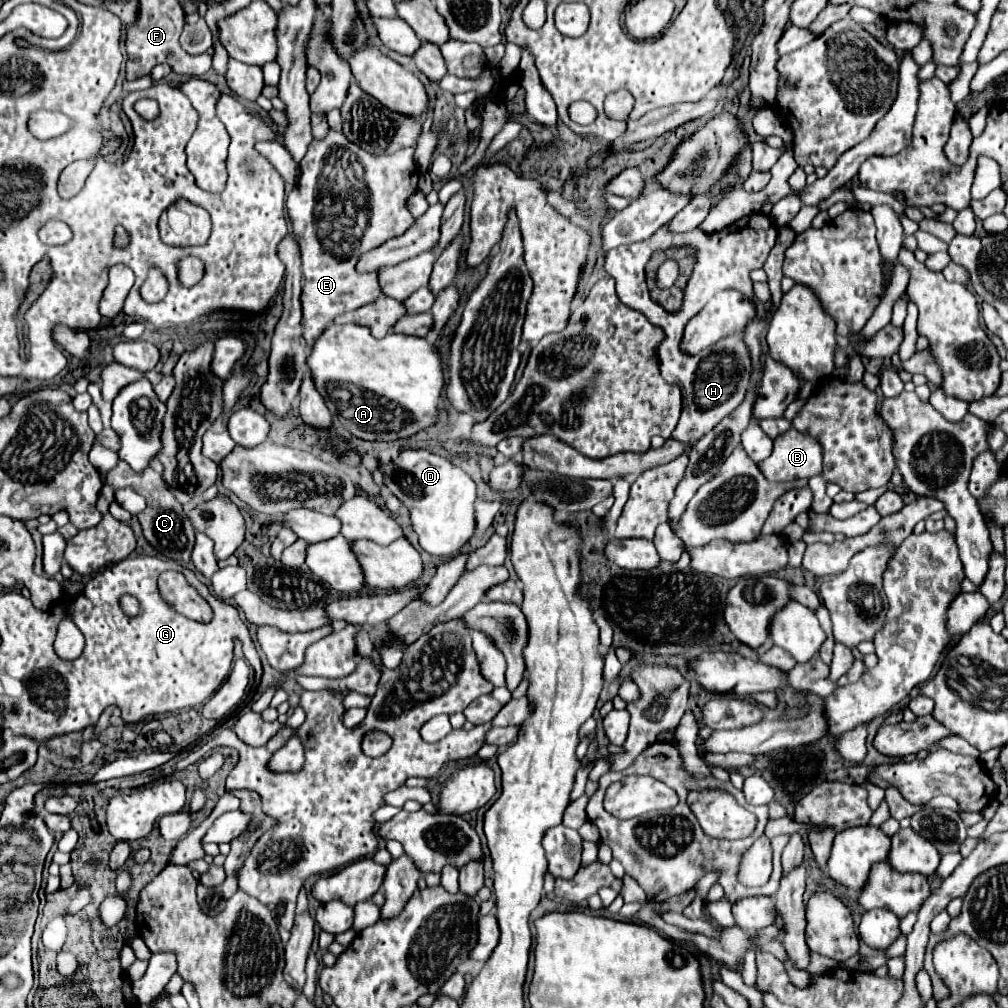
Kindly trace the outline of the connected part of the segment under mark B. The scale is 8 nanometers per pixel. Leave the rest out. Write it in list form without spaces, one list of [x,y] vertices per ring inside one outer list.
[[[789,428],[775,446],[769,458],[761,464],[761,472],[771,482],[787,482],[791,478],[811,478],[821,474],[821,444],[811,434],[801,434]]]

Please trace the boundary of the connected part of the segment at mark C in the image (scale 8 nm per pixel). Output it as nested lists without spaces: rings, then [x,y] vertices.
[[[119,462],[113,470],[109,470],[105,474],[105,482],[113,484],[115,488],[133,486],[141,496],[145,496],[147,498],[147,510],[143,510],[139,514],[139,522],[141,522],[141,528],[143,528],[143,534],[145,534],[147,542],[159,554],[163,554],[163,556],[179,562],[179,564],[189,564],[191,552],[193,552],[193,546],[195,546],[195,530],[193,530],[189,518],[185,516],[181,504],[173,498],[173,494],[165,486],[161,474],[157,474],[153,470],[143,470],[141,474],[133,474],[133,470],[129,470],[127,462]]]

